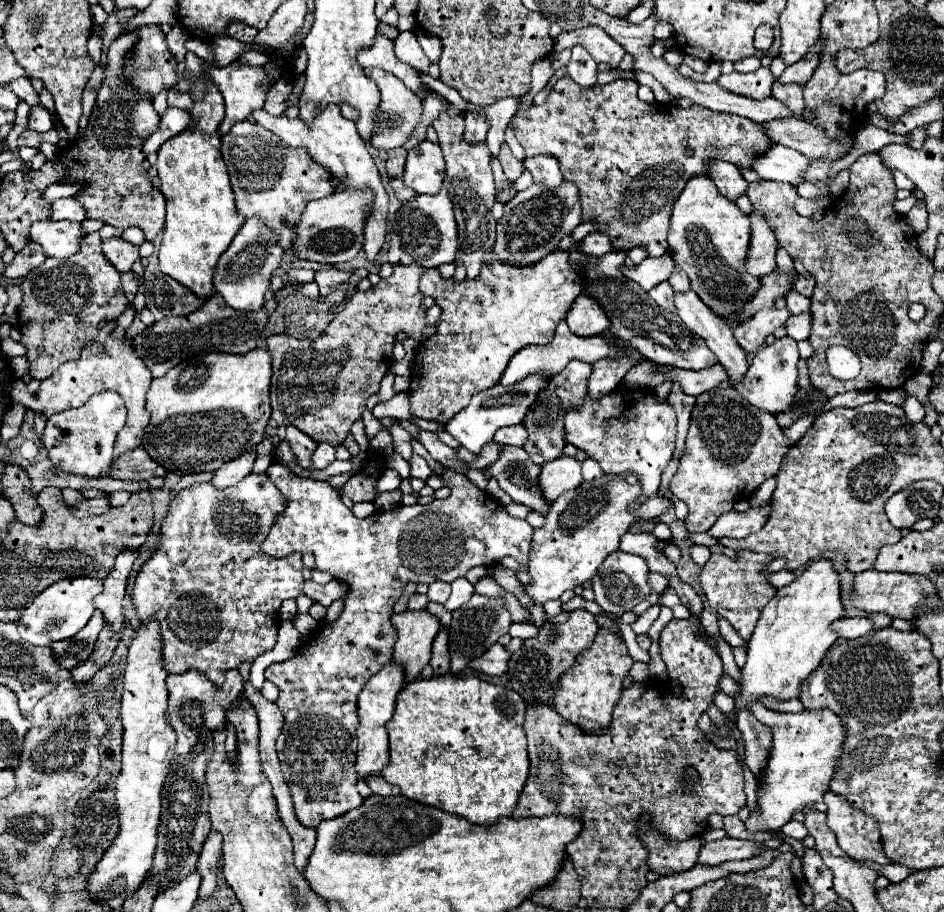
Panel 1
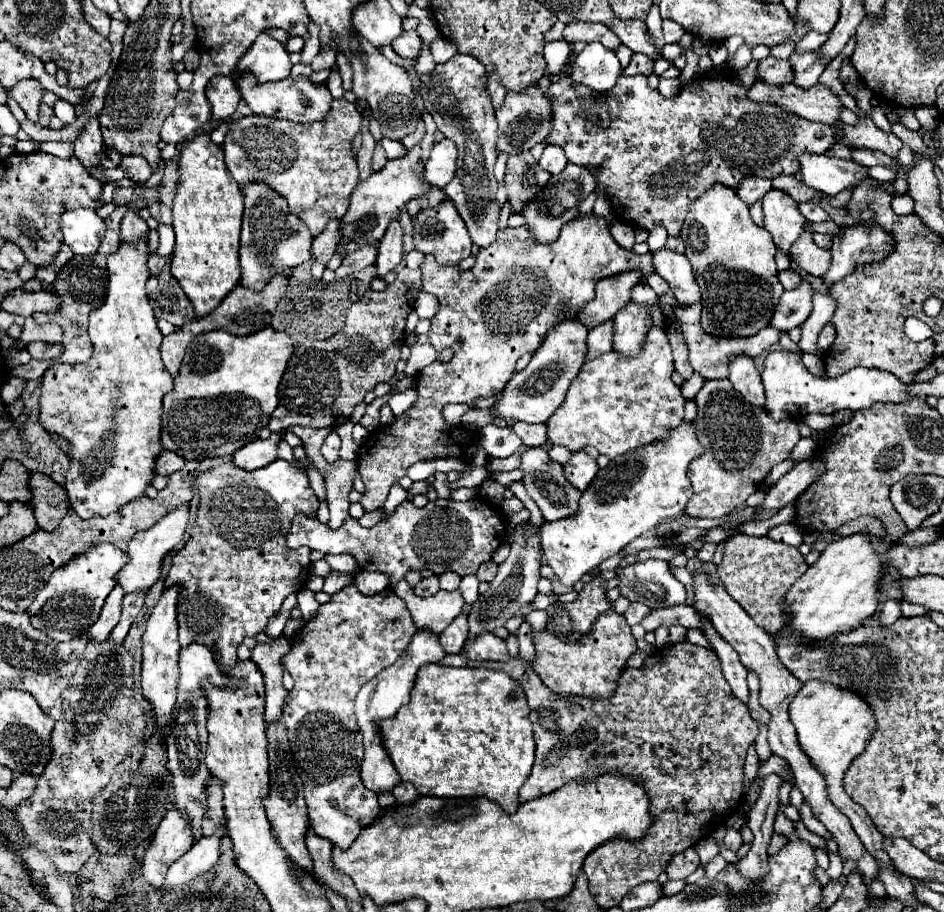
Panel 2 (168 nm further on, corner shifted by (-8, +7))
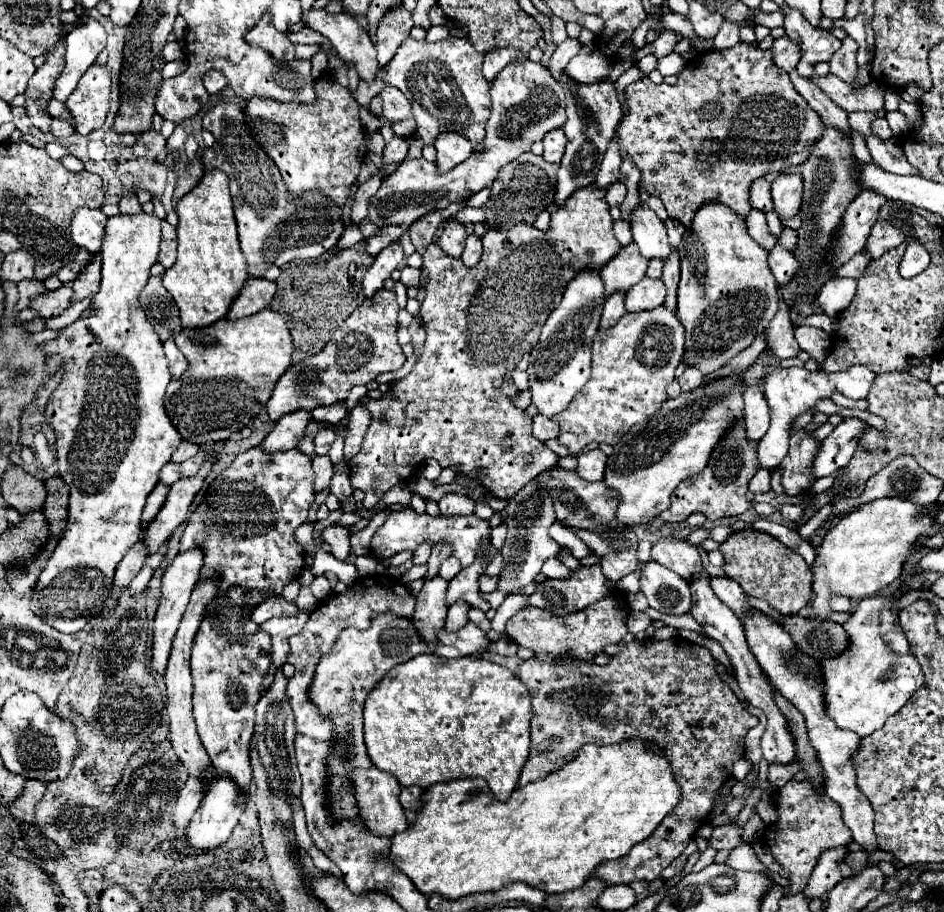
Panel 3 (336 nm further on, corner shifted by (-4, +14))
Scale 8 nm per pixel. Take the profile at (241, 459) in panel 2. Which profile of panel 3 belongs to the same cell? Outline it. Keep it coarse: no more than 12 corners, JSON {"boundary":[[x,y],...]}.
{"boundary":[[309,412],[279,418],[257,446],[265,452],[291,450],[303,438]]}

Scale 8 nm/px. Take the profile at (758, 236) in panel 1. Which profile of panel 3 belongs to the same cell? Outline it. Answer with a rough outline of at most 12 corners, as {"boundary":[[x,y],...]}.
{"boundary":[[779,174],[771,184],[773,212],[793,218],[801,208],[803,178]]}

